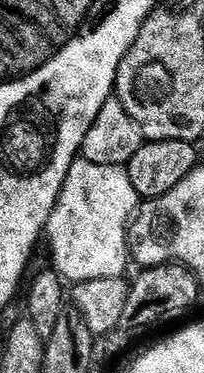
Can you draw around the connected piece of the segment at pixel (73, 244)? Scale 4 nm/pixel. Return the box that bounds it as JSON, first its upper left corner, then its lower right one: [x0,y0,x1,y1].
[44,159,139,283]

